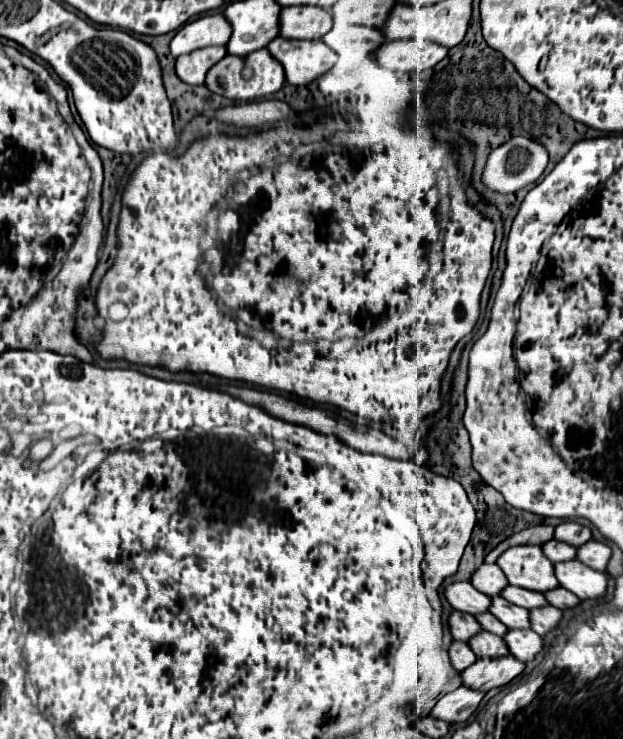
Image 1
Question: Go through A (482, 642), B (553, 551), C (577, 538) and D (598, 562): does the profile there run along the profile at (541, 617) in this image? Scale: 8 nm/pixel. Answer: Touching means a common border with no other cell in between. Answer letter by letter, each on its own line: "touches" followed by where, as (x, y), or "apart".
A: apart
B: apart
C: apart
D: apart

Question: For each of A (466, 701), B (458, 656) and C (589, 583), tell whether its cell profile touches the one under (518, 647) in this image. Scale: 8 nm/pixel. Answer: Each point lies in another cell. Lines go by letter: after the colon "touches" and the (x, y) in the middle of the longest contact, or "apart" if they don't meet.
A: apart
B: apart
C: apart

